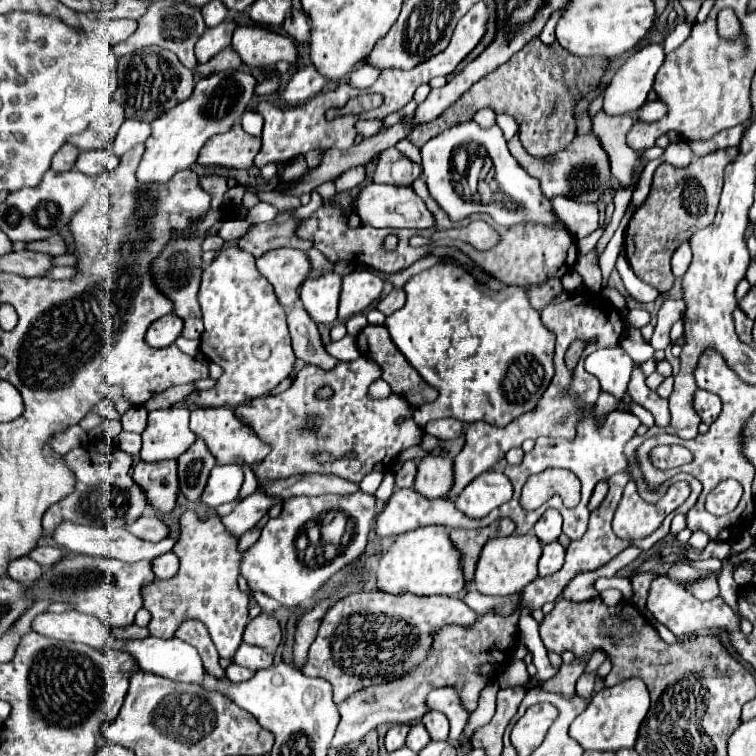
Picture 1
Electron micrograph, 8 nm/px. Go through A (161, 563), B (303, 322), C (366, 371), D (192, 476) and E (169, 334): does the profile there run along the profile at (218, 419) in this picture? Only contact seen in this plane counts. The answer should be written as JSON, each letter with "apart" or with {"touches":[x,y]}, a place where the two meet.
{"A":"apart","B":"apart","C":{"touches":[255,434]},"D":{"touches":[208,449]},"E":"apart"}

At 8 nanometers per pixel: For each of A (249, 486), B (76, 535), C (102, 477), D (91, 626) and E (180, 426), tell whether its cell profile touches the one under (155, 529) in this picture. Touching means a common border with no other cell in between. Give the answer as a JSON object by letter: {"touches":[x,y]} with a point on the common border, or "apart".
{"A":"apart","B":{"touches":[143,539]},"C":{"touches":[135,520]},"D":"apart","E":"apart"}

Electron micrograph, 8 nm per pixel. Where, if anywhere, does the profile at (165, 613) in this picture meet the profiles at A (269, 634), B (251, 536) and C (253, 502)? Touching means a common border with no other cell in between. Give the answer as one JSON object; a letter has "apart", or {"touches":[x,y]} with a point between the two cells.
{"A":{"touches":[243,630]},"B":{"touches":[237,546]},"C":{"touches":[227,529]}}

